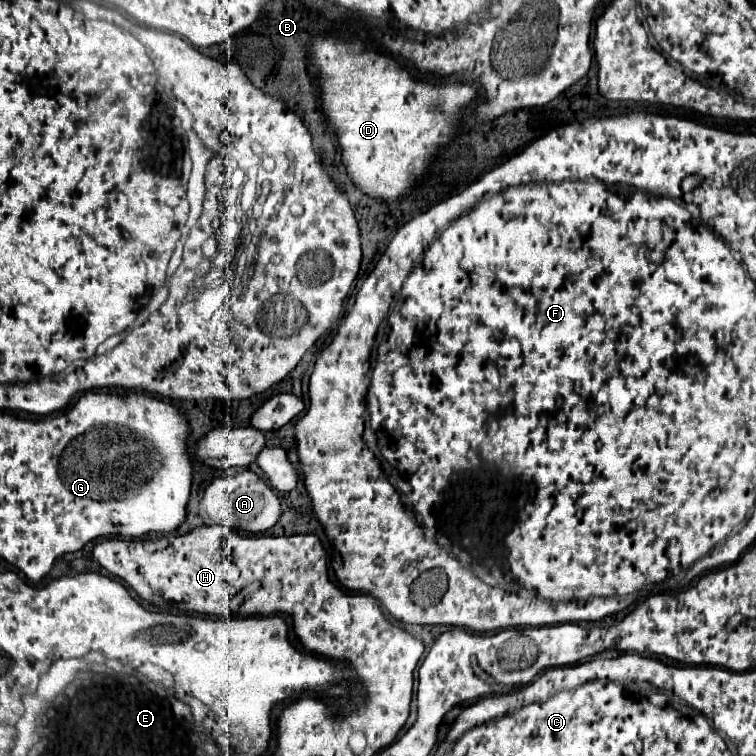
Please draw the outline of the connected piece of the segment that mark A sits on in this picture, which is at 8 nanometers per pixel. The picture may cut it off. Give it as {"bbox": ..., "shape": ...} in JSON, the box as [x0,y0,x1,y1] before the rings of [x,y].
{"bbox":[200,470,282,534],"shape":[[[246,470],[238,476],[216,478],[204,490],[204,498],[200,500],[200,512],[206,516],[208,524],[222,524],[248,534],[264,534],[282,516],[282,506],[278,492],[274,492],[274,488],[270,488],[258,474]]]}

